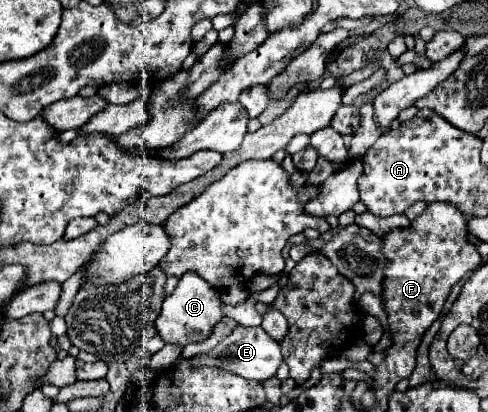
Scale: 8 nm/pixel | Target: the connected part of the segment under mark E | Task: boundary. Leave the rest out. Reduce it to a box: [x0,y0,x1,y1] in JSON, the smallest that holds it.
[190,326,282,382]

